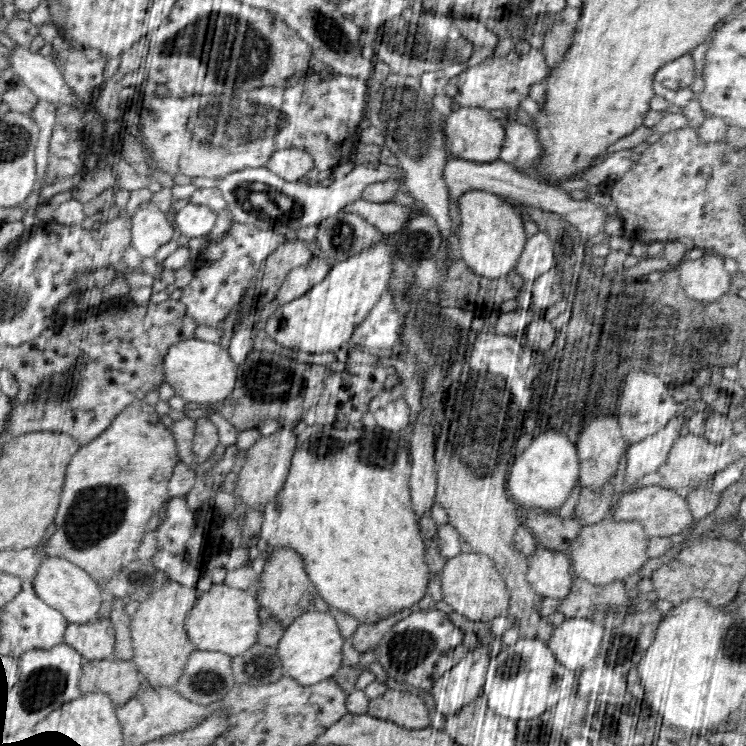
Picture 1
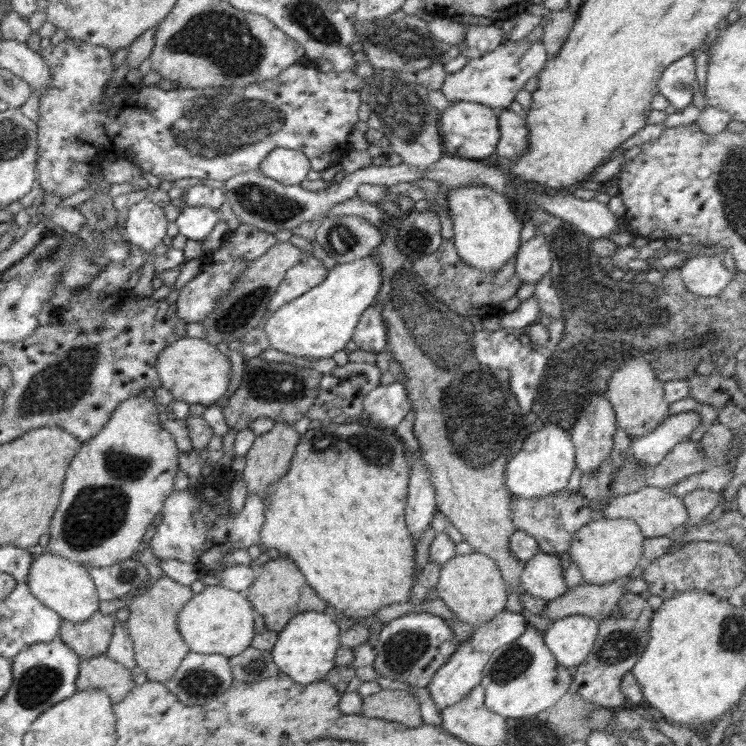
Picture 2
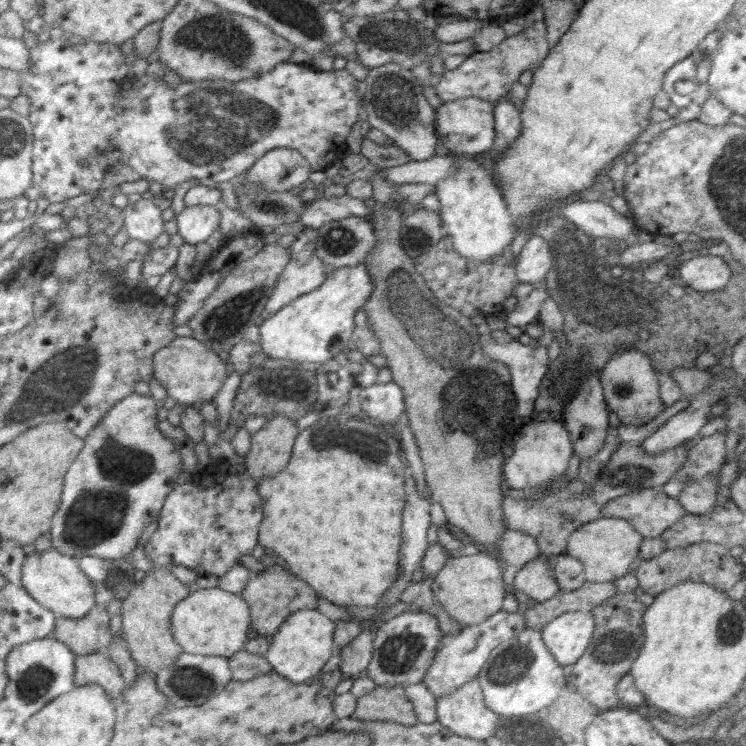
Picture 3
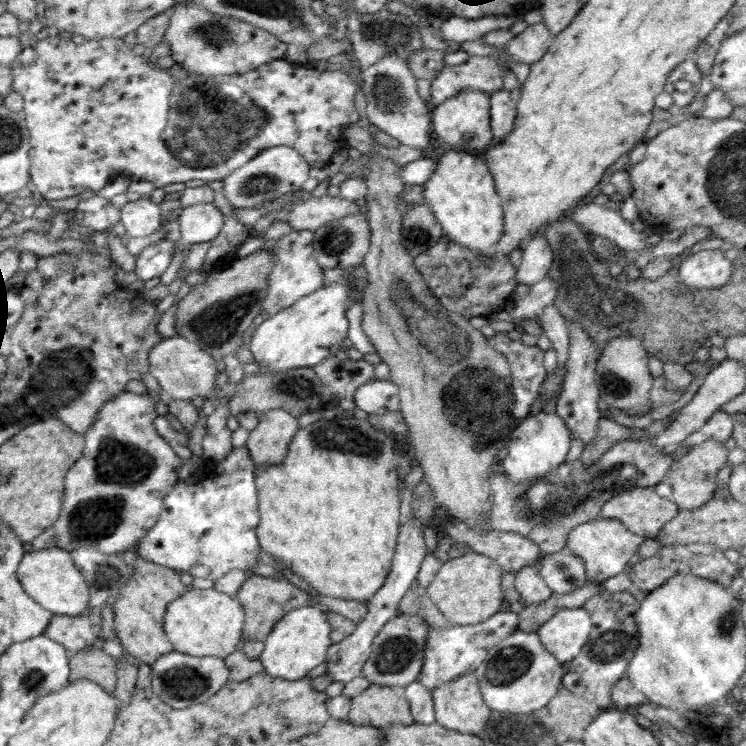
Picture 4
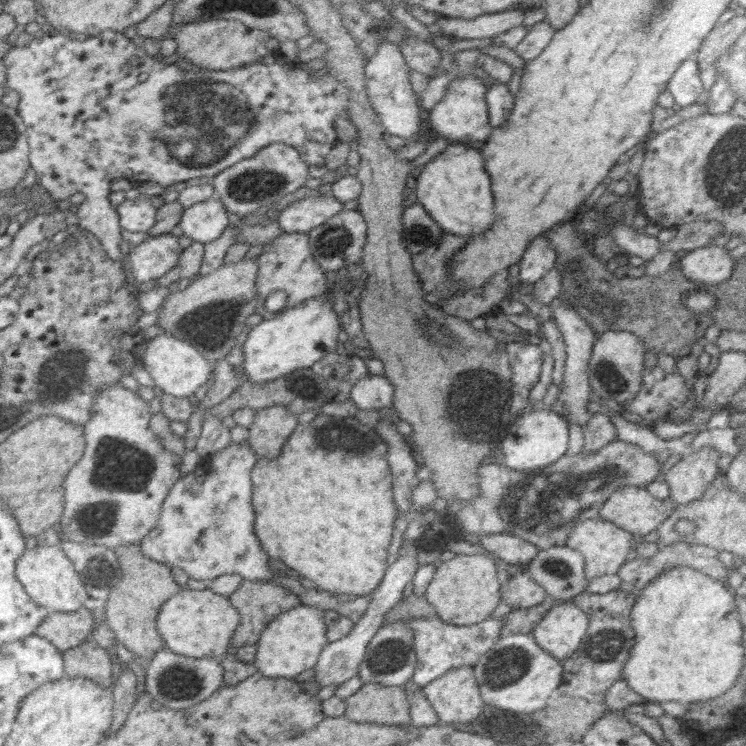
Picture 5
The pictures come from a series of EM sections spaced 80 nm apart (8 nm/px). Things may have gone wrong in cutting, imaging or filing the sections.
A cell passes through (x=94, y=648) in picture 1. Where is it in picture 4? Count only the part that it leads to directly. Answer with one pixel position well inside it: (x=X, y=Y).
(x=80, y=633)

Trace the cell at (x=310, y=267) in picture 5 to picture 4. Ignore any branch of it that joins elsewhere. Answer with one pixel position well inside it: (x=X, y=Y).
(x=296, y=273)

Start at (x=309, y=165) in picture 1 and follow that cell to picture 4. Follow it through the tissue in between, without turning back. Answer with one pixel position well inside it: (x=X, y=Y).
(x=279, y=170)

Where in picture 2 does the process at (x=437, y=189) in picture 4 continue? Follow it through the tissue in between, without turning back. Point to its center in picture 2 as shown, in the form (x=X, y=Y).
(x=486, y=233)

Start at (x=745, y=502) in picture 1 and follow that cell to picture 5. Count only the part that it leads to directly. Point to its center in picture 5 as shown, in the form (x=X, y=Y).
(x=742, y=473)

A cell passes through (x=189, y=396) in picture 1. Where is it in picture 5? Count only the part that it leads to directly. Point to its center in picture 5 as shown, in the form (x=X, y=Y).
(x=177, y=367)

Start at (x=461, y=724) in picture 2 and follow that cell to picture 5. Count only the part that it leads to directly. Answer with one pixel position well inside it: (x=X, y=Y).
(x=456, y=697)

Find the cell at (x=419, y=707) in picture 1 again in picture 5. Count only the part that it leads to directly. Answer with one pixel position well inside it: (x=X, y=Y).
(x=378, y=704)

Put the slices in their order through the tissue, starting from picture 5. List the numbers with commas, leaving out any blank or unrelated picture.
5, 4, 3, 2, 1

